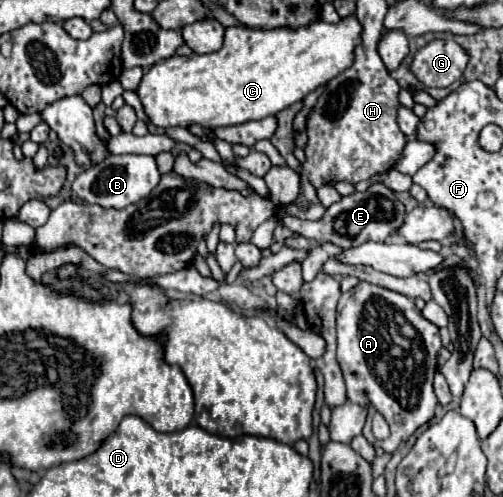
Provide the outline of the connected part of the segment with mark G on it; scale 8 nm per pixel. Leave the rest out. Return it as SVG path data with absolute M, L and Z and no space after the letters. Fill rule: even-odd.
M435 40L421 48L411 64L413 74L427 88L445 88L461 78L467 52L453 40Z

